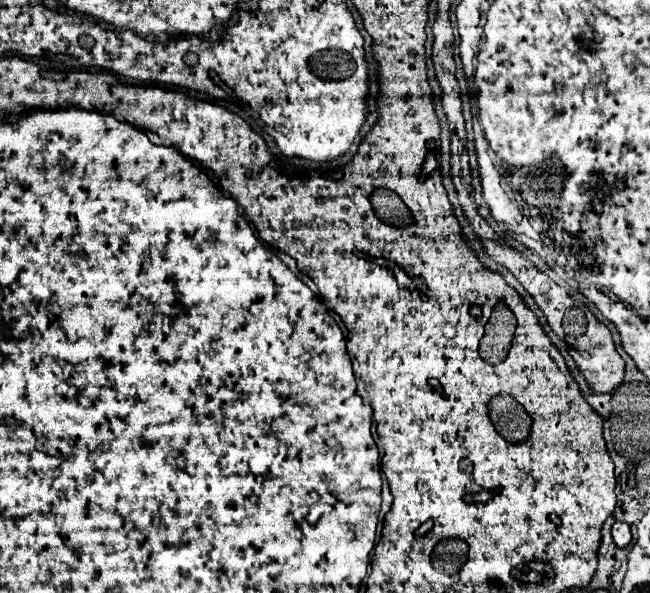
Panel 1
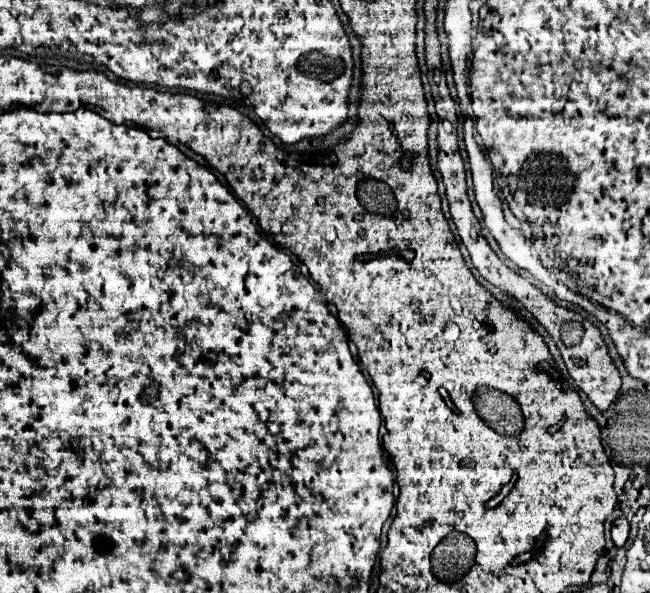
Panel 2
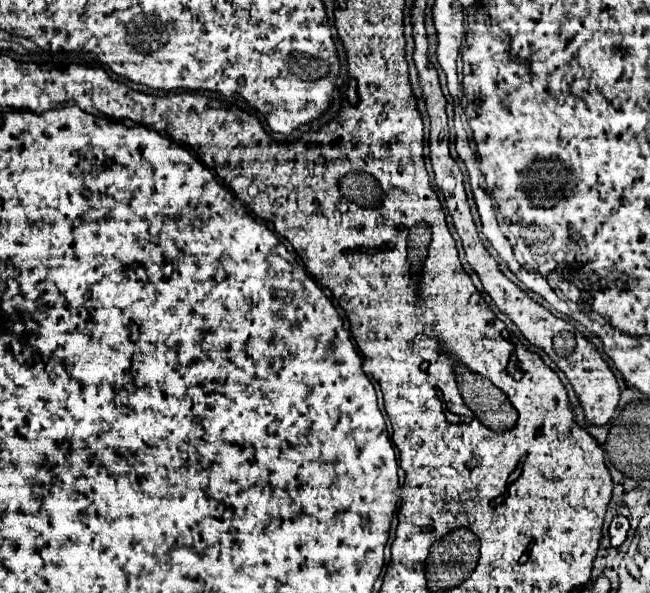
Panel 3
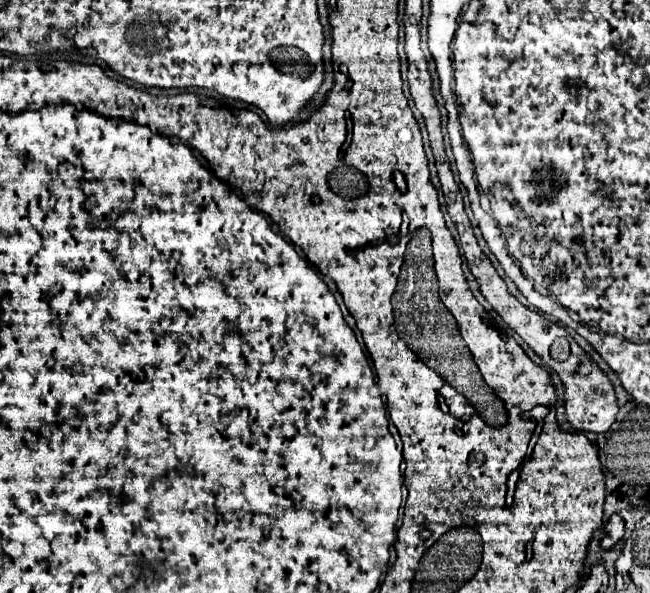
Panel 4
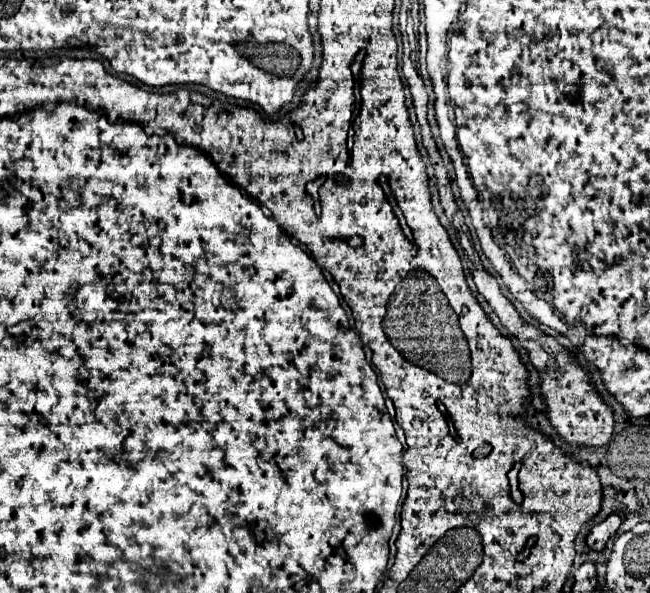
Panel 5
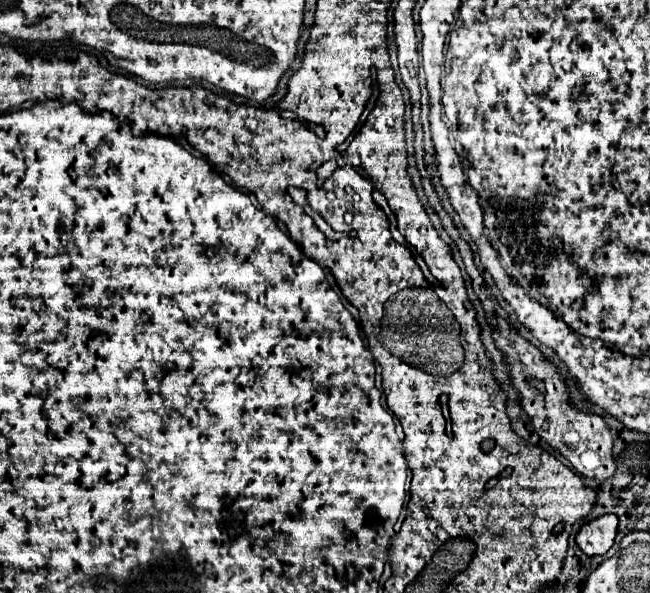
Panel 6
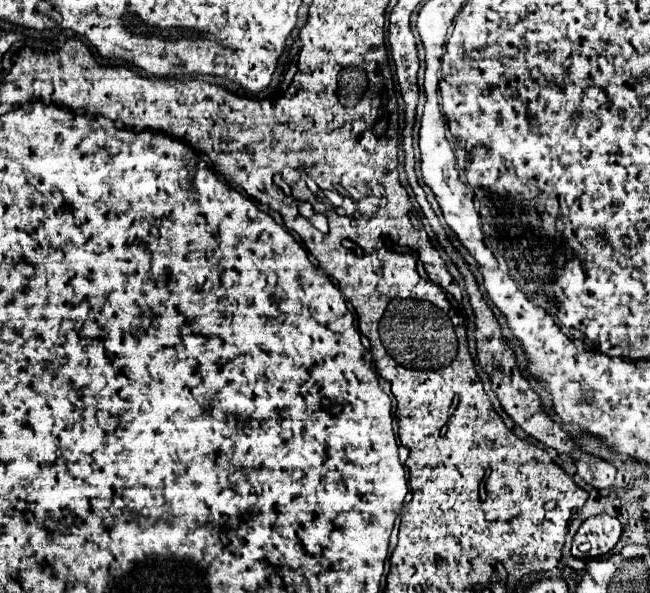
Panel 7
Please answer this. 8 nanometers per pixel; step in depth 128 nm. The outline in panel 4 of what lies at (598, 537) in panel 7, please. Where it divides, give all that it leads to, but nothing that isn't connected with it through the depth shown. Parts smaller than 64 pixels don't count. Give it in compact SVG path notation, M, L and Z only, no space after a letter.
M612 514L608 524L604 526L604 534L600 538L600 546L604 550L610 550L622 536L624 536L624 520L622 520L622 516Z

